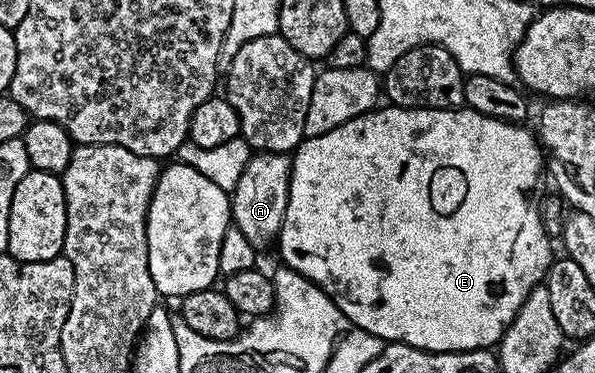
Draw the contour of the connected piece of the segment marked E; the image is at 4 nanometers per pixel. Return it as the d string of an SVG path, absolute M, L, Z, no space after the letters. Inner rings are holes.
M378 107L372 113L364 113L347 123L343 123L343 127L335 127L335 131L327 131L327 135L305 137L291 157L293 170L291 171L291 179L289 180L289 198L287 199L287 211L283 215L283 227L281 228L279 238L279 250L281 249L281 257L285 260L286 267L294 269L299 275L298 278L315 283L318 289L322 289L337 304L339 311L343 311L343 315L347 315L347 319L351 319L351 323L355 323L363 331L367 331L371 335L380 337L382 342L414 345L417 349L427 349L431 353L462 353L468 349L489 349L490 347L496 346L500 342L502 335L507 331L507 327L515 319L519 307L523 307L523 299L527 299L527 295L531 295L531 291L536 285L544 282L545 272L549 270L551 264L551 256L549 257L551 238L543 231L543 223L537 210L538 202L535 200L535 197L533 201L533 192L537 189L537 180L540 179L541 173L543 177L543 150L538 138L530 130L529 134L524 129L525 127L521 123L500 121L497 117L488 117L468 107L462 107L460 109L399 109L396 107Z

